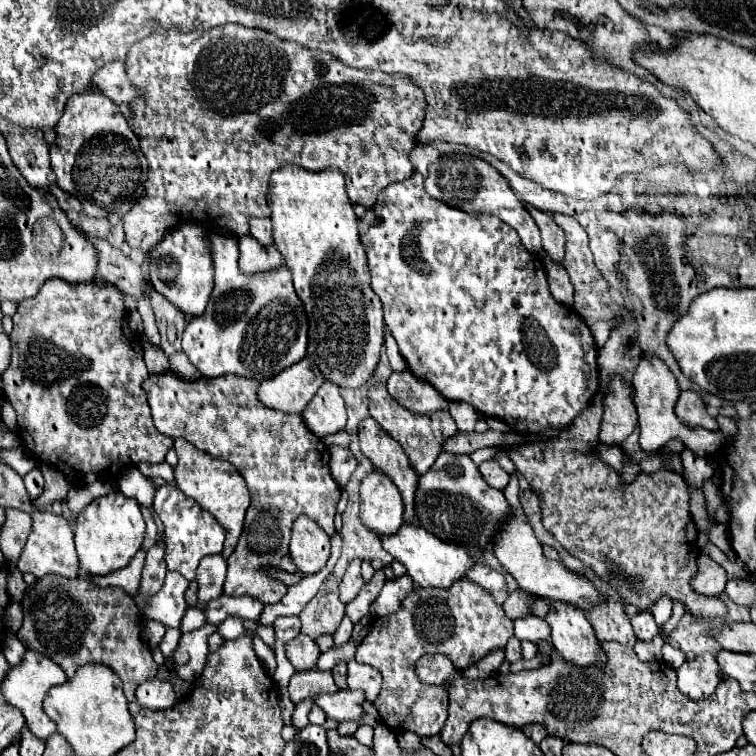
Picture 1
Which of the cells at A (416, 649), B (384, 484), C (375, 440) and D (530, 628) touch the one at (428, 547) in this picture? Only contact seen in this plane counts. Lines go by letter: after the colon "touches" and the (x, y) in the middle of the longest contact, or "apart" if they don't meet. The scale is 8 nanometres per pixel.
A: touches (441, 589)
B: touches (392, 534)
C: touches (411, 523)
D: apart

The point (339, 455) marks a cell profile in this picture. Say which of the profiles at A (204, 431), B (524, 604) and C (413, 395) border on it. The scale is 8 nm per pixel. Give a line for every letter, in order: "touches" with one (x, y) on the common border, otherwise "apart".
A: touches (329, 469)
B: apart
C: apart

